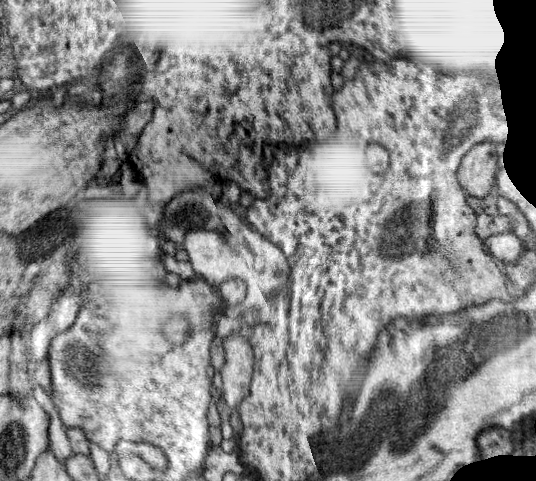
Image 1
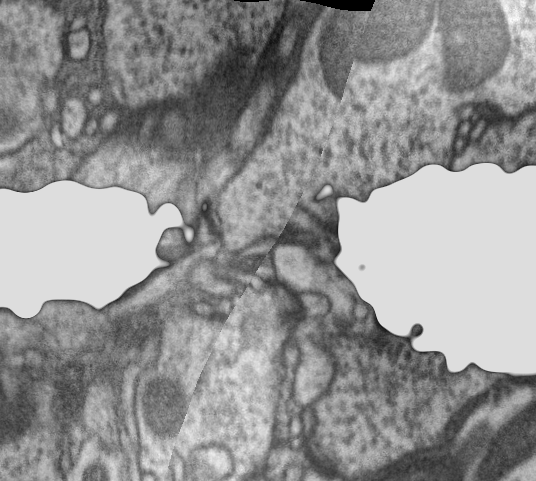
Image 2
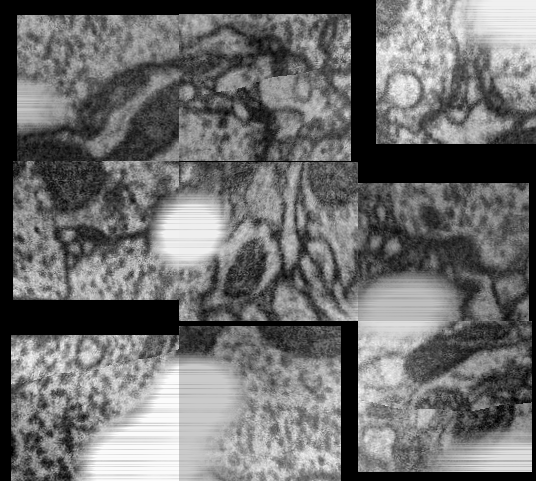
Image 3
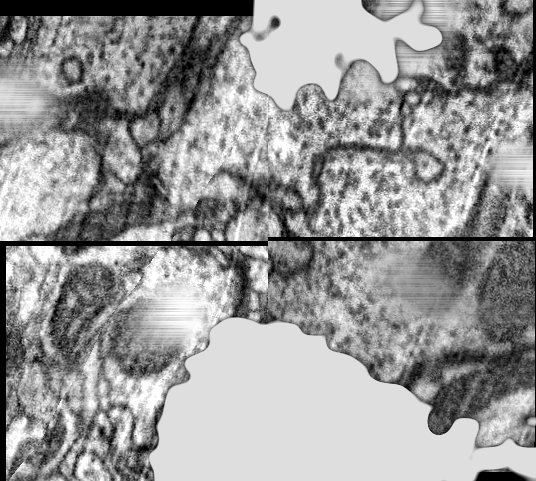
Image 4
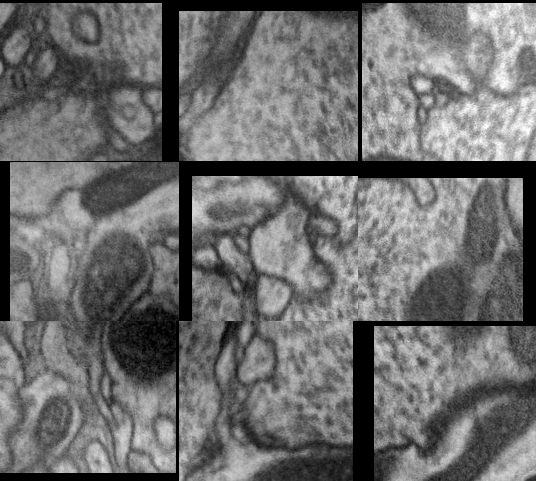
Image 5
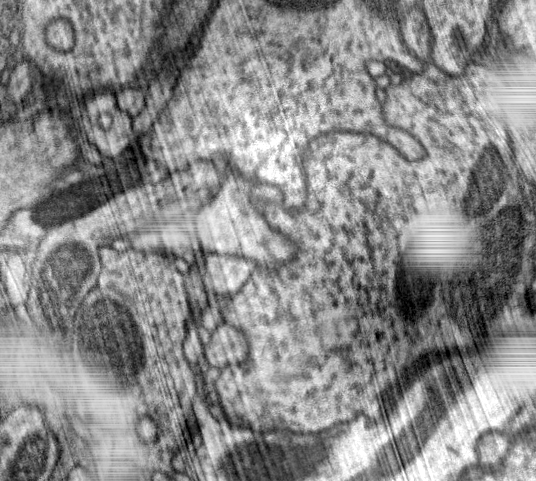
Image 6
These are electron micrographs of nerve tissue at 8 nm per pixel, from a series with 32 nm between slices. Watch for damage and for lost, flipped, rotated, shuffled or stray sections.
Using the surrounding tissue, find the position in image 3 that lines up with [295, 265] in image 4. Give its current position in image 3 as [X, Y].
[329, 124]

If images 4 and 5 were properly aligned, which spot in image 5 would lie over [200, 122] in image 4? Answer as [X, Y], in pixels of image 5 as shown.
[234, 100]

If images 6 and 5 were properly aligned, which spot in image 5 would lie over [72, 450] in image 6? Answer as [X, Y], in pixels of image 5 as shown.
[93, 423]

